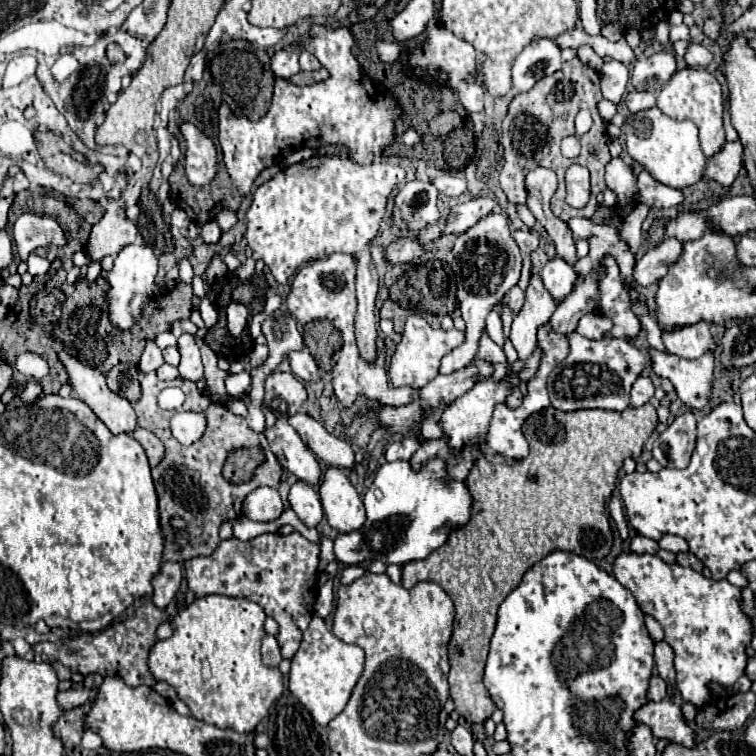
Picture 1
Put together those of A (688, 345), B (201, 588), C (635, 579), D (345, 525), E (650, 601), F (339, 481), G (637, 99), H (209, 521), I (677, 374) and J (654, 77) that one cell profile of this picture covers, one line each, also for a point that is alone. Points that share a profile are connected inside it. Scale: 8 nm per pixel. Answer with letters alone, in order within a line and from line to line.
A
B
C E
D F
G
H
I
J

